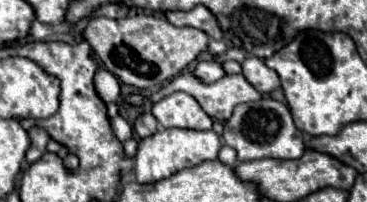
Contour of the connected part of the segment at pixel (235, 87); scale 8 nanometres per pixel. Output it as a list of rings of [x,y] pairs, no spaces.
[[[182,73],[168,83],[168,95],[176,93],[176,91],[184,91],[184,93],[192,95],[200,103],[200,107],[212,119],[218,119],[220,123],[230,119],[236,105],[258,101],[262,97],[246,81],[244,75],[224,75],[220,81],[216,81],[212,85],[204,85],[204,83],[196,81],[196,77],[192,73]]]

